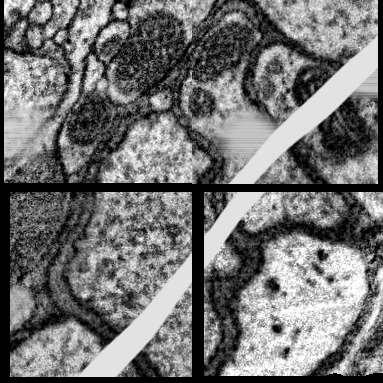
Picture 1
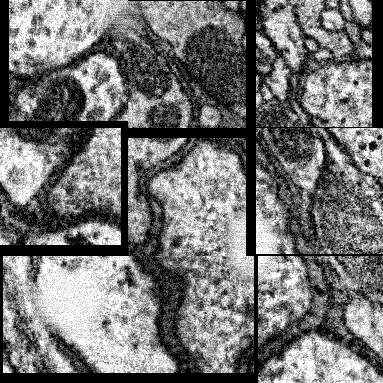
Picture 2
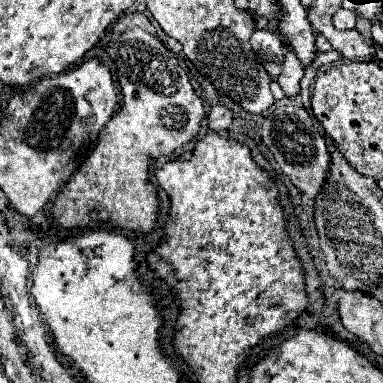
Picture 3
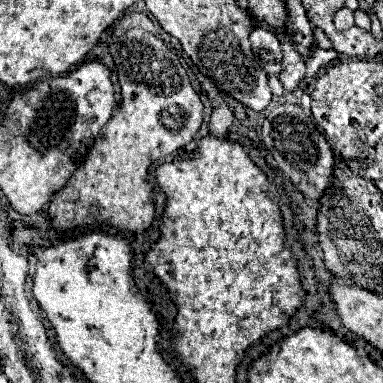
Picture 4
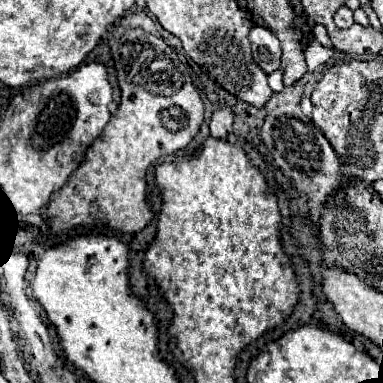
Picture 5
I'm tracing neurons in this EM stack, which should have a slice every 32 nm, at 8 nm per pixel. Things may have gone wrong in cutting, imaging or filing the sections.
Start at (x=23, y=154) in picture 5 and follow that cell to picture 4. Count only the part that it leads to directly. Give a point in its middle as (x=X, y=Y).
(x=48, y=131)

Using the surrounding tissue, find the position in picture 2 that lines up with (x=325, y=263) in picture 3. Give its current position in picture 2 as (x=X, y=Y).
(x=327, y=263)

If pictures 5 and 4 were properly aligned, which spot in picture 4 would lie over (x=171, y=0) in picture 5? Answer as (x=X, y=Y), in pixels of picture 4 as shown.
(x=171, y=0)

